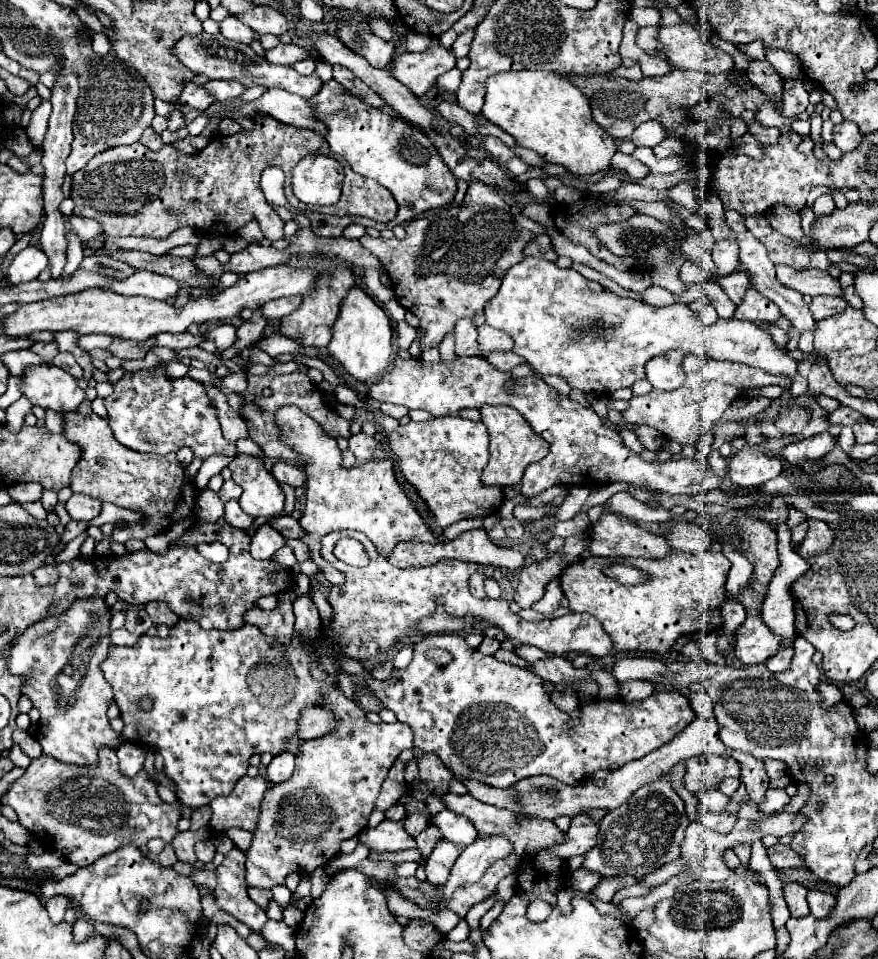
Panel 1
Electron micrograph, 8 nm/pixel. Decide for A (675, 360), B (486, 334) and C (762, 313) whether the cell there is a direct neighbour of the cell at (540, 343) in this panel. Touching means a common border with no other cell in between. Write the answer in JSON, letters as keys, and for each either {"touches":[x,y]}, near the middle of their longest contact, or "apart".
{"A":{"touches":[658,355]},"B":{"touches":[502,331]},"C":{"touches":[744,320]}}

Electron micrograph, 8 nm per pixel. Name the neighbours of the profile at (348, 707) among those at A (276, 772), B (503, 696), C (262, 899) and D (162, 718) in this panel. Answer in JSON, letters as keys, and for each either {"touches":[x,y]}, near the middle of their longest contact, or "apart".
{"A":{"touches":[288,777]},"B":{"touches":[410,728]},"C":{"touches":[259,888]},"D":{"touches":[315,679]}}

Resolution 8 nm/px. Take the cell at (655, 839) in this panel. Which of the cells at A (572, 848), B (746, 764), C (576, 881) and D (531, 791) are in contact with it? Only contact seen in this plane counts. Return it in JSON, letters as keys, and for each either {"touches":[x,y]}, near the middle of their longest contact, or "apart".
{"A":{"touches":[596,840]},"B":"apart","C":{"touches":[592,871]},"D":{"touches":[638,789]}}

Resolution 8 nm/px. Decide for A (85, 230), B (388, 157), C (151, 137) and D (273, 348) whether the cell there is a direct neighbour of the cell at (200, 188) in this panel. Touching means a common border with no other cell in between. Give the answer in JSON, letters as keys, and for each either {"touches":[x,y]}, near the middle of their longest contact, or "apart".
{"A":{"touches":[91,219]},"B":{"touches":[328,144]},"C":{"touches":[149,148]},"D":"apart"}

